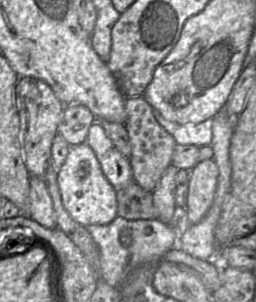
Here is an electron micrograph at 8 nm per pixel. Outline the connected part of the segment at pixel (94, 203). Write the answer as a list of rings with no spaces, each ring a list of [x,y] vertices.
[[[86,142],[70,146],[58,172],[57,183],[64,208],[80,225],[106,225],[118,216],[116,190],[106,179],[94,151]]]

